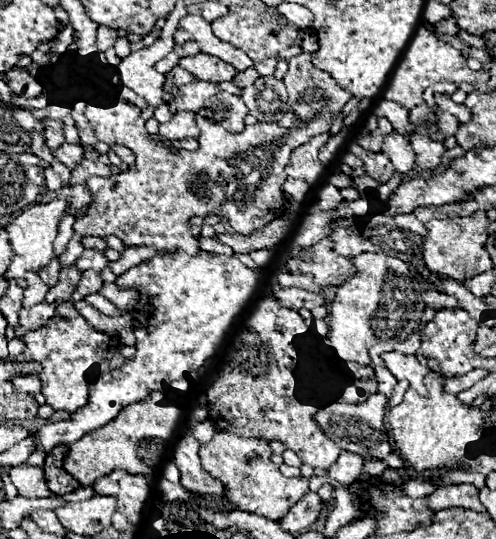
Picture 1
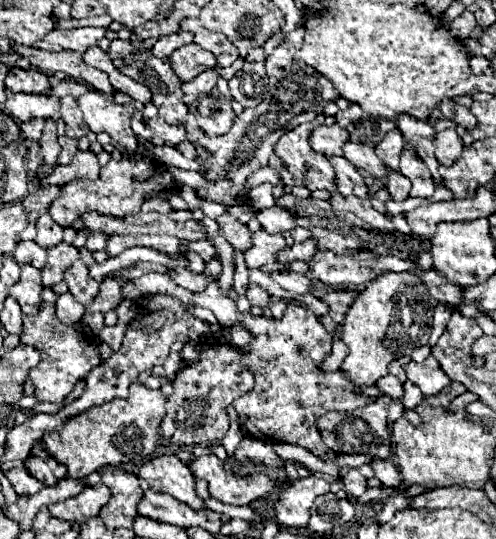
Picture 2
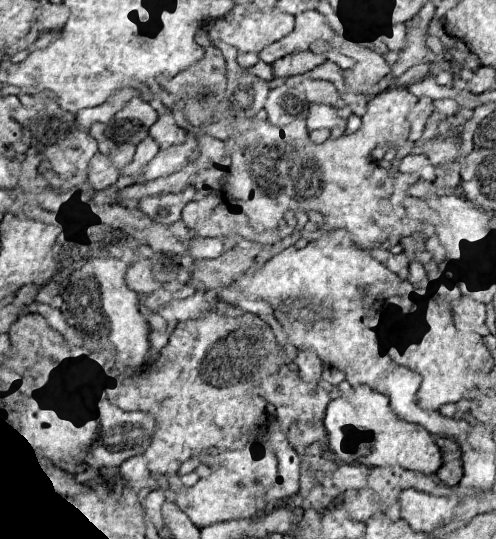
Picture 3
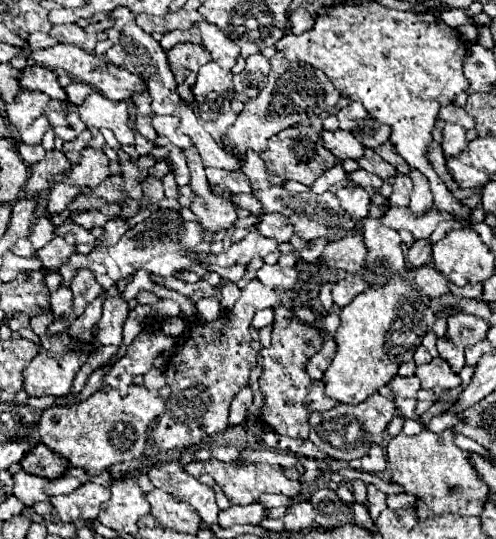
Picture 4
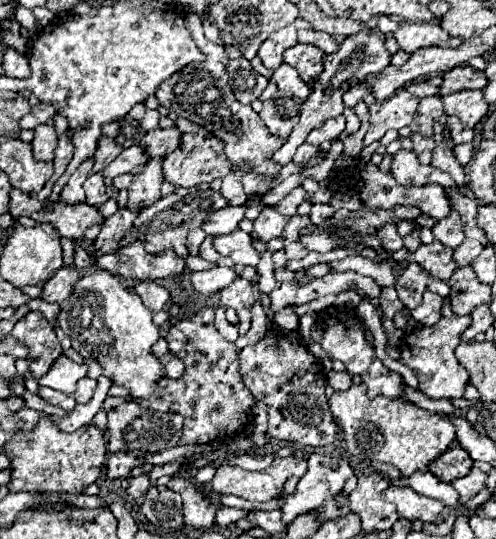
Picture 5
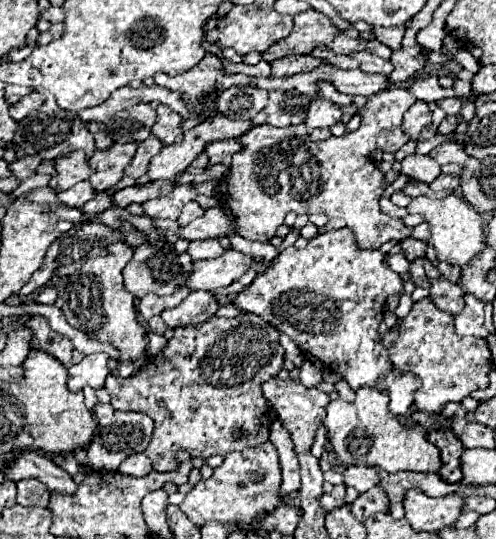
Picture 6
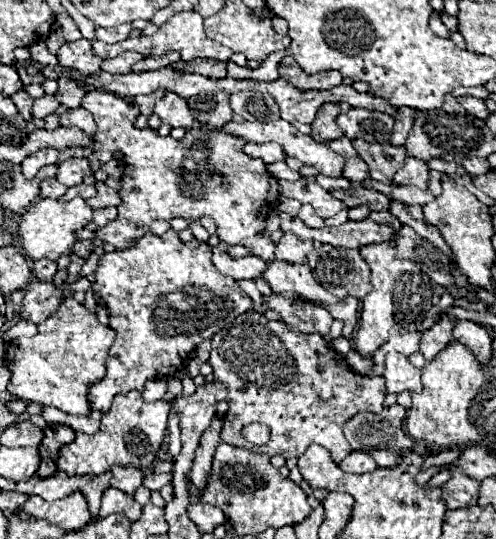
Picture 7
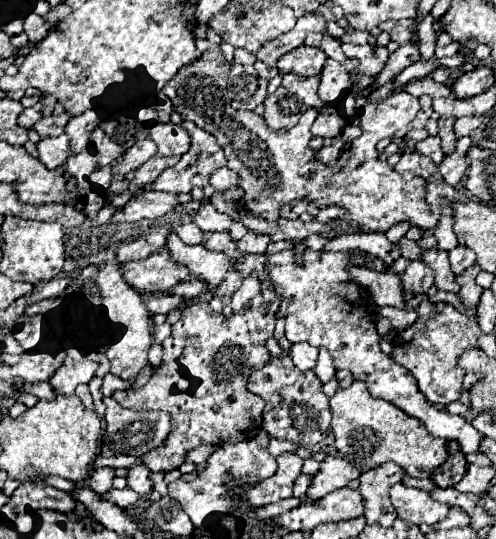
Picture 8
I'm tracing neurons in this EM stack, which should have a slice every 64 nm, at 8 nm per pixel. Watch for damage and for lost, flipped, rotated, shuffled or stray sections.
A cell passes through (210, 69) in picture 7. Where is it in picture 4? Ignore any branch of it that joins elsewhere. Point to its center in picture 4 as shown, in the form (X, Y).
(185, 60)

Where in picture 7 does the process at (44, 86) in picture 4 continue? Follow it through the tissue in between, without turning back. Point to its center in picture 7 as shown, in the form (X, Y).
(3, 80)

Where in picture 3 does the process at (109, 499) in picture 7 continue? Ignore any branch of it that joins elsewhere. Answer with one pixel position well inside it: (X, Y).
(365, 503)

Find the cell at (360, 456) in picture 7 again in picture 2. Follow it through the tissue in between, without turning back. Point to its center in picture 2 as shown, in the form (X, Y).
(353, 482)

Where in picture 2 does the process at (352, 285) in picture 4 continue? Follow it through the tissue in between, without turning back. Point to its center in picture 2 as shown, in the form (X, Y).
(339, 301)

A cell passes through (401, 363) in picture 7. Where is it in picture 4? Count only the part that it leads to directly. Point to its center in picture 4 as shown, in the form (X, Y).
(436, 374)

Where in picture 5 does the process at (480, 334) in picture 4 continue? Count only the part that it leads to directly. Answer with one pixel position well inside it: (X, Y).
(44, 347)

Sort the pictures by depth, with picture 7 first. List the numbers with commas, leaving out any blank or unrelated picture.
7, 6, 3, 1, 8, 2, 5, 4

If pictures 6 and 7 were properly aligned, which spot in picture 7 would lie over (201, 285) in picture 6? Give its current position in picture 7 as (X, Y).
(294, 285)

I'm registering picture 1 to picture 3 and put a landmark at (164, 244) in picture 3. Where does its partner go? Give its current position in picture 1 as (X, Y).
(312, 235)

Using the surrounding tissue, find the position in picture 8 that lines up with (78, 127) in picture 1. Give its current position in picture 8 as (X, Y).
(426, 123)

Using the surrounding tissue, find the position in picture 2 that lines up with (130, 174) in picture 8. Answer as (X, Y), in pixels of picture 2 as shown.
(365, 174)

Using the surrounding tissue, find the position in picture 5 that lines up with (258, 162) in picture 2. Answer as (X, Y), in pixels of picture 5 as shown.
(237, 162)

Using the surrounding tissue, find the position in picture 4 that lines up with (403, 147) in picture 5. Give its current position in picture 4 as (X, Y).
(92, 147)

